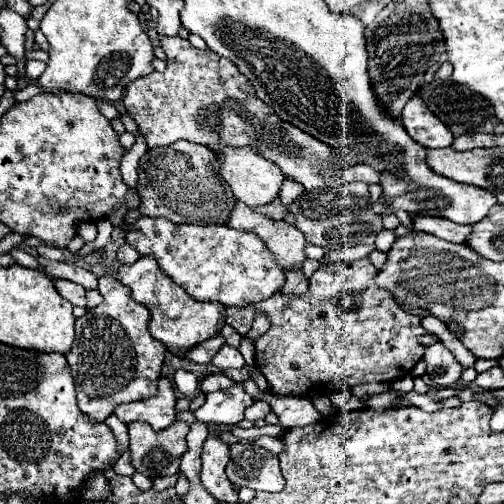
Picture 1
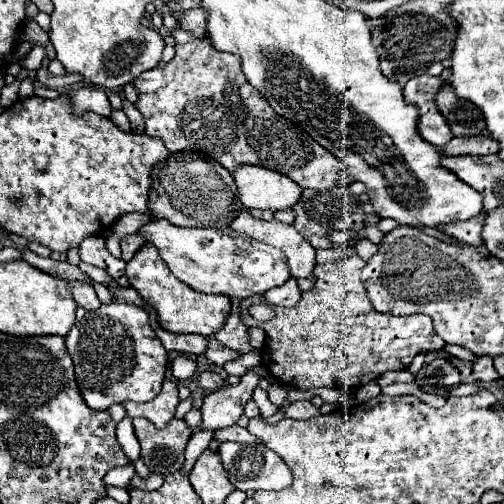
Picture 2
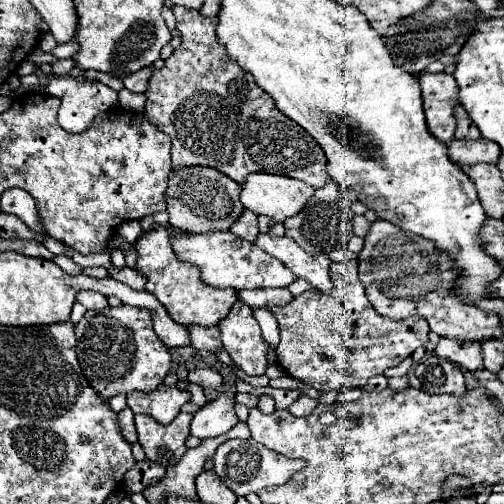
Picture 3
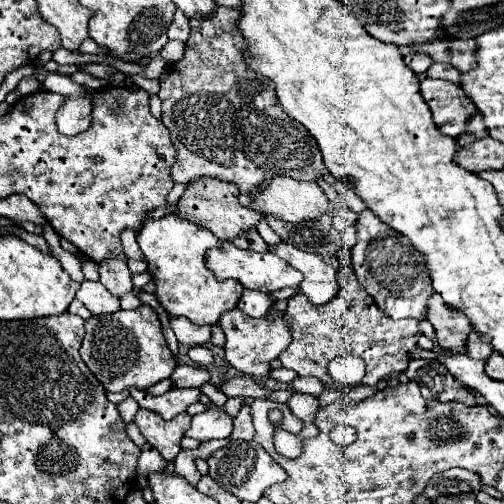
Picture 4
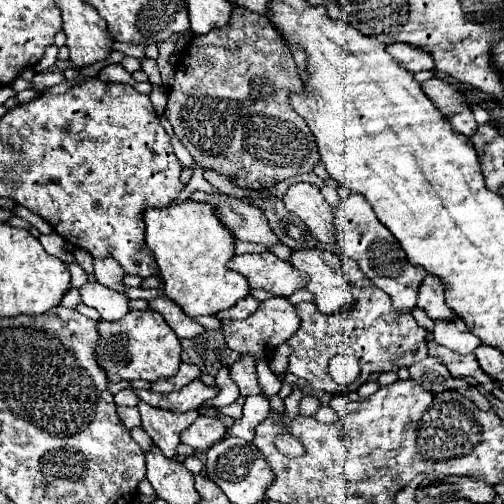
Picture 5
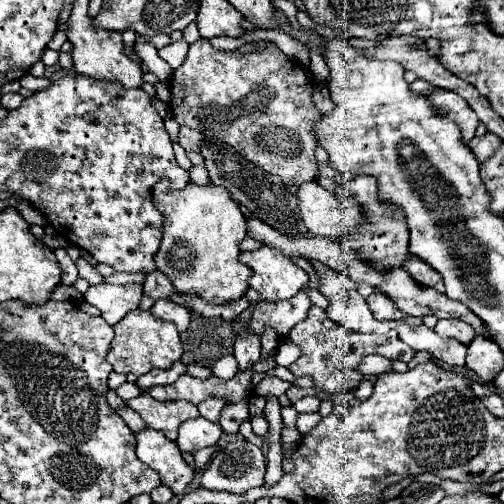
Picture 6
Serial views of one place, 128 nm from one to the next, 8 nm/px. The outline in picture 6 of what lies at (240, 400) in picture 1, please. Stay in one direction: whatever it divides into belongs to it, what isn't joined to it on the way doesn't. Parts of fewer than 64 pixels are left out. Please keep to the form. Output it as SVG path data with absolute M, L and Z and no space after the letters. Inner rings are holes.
M298 292L290 300L278 300L278 302L258 302L252 310L252 318L248 322L248 330L244 330L240 324L232 322L234 336L242 336L244 332L254 332L258 338L262 338L266 328L272 328L278 332L280 338L286 338L288 332L306 318L308 308L312 306L310 298L304 292ZM198 416L196 420L188 420L188 422L180 424L176 444L182 452L192 452L194 454L198 448L214 446L220 440L220 436L222 436L220 424Z

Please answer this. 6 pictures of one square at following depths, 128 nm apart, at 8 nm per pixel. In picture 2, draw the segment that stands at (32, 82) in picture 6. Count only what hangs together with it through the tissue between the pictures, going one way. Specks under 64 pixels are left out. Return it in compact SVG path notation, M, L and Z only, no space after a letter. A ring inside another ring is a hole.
M82 86L80 90L72 92L72 102L74 102L74 112L80 114L80 112L86 112L86 110L92 110L100 116L110 116L112 114L112 106L108 102L108 96L104 90L100 88L90 88L90 86Z

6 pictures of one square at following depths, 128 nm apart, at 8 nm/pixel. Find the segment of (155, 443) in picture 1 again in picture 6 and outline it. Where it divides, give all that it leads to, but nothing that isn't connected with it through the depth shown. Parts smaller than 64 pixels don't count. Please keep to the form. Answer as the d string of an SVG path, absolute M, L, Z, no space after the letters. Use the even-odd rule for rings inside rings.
M140 394L126 402L132 410L136 410L148 428L164 432L168 440L176 440L178 426L190 418L198 416L198 408L188 402L158 402L148 394Z

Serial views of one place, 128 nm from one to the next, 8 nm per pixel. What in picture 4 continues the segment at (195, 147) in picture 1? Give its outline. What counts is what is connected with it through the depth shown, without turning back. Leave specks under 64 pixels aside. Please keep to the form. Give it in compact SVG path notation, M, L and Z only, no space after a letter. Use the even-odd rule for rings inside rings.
M202 176L202 178L190 180L186 184L186 190L180 196L176 214L184 220L192 220L200 228L210 230L218 240L234 240L248 228L256 228L256 224L262 218L258 212L242 206L238 202L238 196L240 196L240 192L238 192L236 184L230 184L230 182L212 178L212 176Z

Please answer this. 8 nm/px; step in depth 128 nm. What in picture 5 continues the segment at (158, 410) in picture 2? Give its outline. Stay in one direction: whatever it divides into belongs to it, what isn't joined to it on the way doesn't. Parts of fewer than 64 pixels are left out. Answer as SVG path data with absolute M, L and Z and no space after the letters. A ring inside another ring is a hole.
M194 380L192 384L170 392L170 394L160 394L160 392L152 392L152 390L134 390L136 396L154 406L154 408L162 408L162 410L170 410L170 412L188 412L188 410L196 410L200 404L204 404L206 400L214 398L218 388L210 388L206 386L202 380Z

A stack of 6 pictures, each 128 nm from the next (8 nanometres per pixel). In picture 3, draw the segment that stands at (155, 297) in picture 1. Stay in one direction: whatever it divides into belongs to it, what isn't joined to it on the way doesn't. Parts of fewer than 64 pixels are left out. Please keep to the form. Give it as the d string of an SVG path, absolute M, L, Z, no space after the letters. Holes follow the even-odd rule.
M156 226L152 232L136 240L136 252L138 252L136 270L146 276L144 288L158 298L158 302L168 310L168 316L176 324L182 324L182 326L200 324L204 328L216 326L230 312L230 308L238 300L238 294L232 292L232 288L230 290L208 288L208 284L200 280L196 268L188 264L180 264L180 260L176 260L176 254L172 252L172 246L170 246L170 236L174 232L178 230L168 226Z

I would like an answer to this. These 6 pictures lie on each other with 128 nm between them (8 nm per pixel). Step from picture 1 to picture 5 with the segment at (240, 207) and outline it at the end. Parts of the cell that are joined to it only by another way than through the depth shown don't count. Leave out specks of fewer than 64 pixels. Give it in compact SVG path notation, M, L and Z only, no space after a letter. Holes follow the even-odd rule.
M320 248L292 252L290 264L310 276L306 286L314 294L314 304L320 312L332 314L350 308L350 286L340 268L340 256Z

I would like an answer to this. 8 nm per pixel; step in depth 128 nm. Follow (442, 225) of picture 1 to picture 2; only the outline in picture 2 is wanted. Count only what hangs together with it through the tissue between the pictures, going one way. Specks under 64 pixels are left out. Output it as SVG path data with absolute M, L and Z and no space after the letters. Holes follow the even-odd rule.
M478 214L466 222L454 222L454 224L444 224L438 226L436 230L440 230L442 234L446 234L448 238L454 238L462 244L472 244L472 246L480 246L480 232L482 232L482 224L484 224L484 214Z

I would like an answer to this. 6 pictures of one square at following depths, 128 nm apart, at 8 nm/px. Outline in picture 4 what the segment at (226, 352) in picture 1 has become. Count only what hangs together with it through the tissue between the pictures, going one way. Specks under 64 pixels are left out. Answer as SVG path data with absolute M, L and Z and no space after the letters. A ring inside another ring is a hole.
M170 318L170 326L178 342L186 346L204 346L212 338L210 326L196 326L186 318Z

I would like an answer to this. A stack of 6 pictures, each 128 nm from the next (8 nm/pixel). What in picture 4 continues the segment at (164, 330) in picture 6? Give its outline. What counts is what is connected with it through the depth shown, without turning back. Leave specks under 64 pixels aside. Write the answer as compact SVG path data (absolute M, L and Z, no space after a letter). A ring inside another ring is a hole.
M142 304L136 310L118 310L106 316L92 316L84 322L84 326L86 336L80 346L80 356L104 390L120 392L132 386L146 390L172 376L176 360L168 350L160 320L150 306Z

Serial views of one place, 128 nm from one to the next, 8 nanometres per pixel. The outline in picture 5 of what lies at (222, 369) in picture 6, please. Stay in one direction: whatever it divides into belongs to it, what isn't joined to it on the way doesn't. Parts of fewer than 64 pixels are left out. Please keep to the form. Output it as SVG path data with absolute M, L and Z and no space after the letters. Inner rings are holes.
M224 368L224 370L220 370L220 372L218 372L218 376L216 376L216 386L218 386L218 394L216 394L216 398L208 400L204 406L222 408L222 406L232 404L232 402L240 396L240 392L238 392L236 384L234 384L234 382L232 382L232 378L230 378L228 368Z

